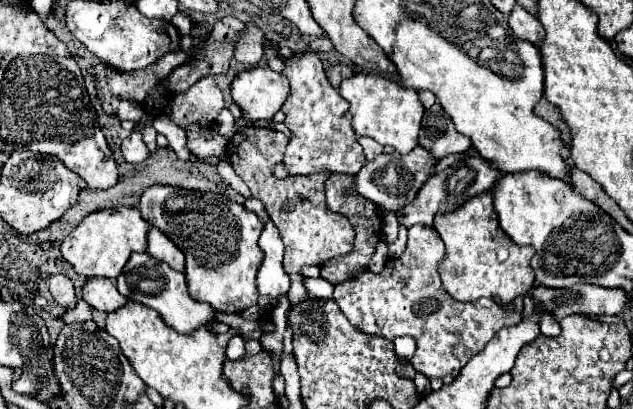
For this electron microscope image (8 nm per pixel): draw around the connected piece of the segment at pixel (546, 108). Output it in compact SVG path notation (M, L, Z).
M545 97L535 105L535 113L541 117L541 119L545 119L547 123L551 123L559 133L561 133L561 141L563 143L567 143L569 145L569 127L567 127L567 123L561 119L561 113L557 113L557 107L553 107Z

